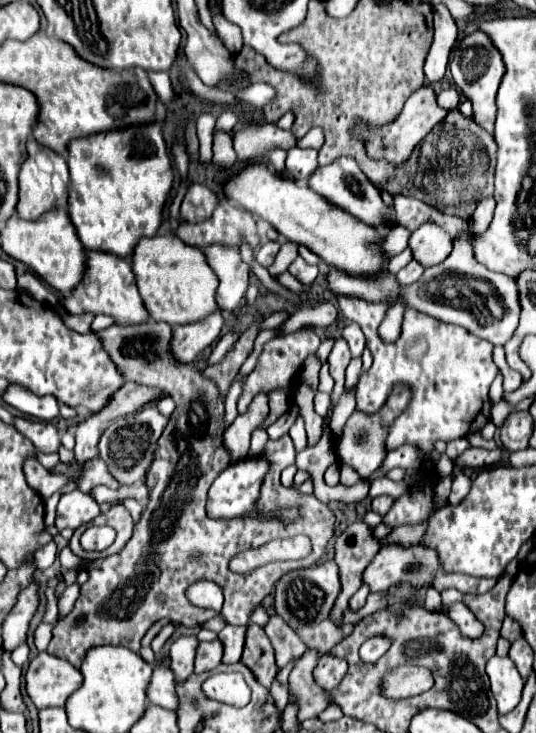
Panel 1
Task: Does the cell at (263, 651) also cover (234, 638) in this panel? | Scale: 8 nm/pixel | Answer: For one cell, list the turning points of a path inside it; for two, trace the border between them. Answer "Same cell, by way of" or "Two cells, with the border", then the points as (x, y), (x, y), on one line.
Two cells, with the border (240, 662), (245, 643), (245, 634), (247, 633), (247, 626)

